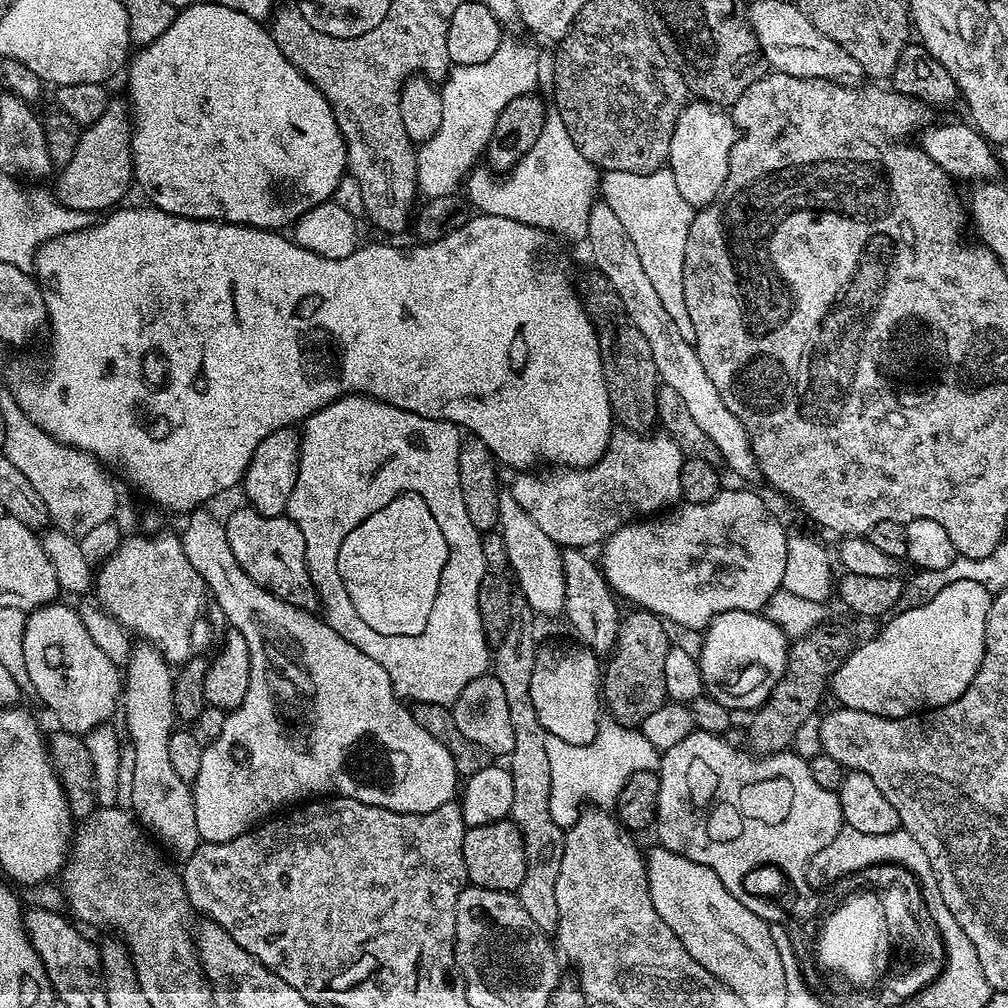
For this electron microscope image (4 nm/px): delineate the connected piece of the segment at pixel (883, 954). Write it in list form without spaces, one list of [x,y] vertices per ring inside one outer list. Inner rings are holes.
[[[862,892],[859,894],[848,894],[843,897],[844,904],[840,904],[837,908],[832,908],[829,912],[820,912],[818,919],[822,921],[826,926],[828,926],[828,930],[826,930],[826,936],[824,936],[824,944],[822,944],[822,962],[826,964],[826,966],[830,966],[830,970],[838,970],[838,968],[842,968],[842,970],[846,970],[848,972],[848,980],[844,980],[844,984],[848,984],[850,988],[858,988],[858,986],[864,986],[864,984],[868,984],[868,986],[874,986],[874,1006],[876,1005],[876,986],[880,986],[878,984],[878,972],[882,970],[882,966],[884,966],[884,972],[886,974],[890,974],[890,970],[892,970],[892,974],[900,974],[900,972],[896,972],[892,966],[892,950],[890,950],[890,936],[894,936],[894,934],[898,934],[898,928],[896,928],[896,932],[892,932],[892,930],[886,930],[886,928],[892,928],[892,920],[890,918],[886,918],[884,914],[880,914],[880,908],[878,908],[878,902],[874,902],[872,900],[872,894],[869,892]]]

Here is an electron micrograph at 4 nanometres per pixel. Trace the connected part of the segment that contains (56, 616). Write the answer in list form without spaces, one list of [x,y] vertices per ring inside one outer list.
[[[53,602],[51,604],[43,604],[40,608],[36,608],[33,610],[33,612],[27,613],[26,619],[24,621],[24,637],[22,638],[22,654],[26,654],[26,674],[30,674],[30,682],[32,683],[31,691],[33,693],[36,692],[36,696],[38,699],[41,700],[42,703],[45,704],[46,707],[49,708],[50,711],[52,711],[52,716],[54,719],[57,720],[59,727],[63,729],[65,732],[74,732],[77,734],[87,734],[90,731],[93,731],[98,727],[100,724],[106,724],[109,723],[113,718],[111,717],[112,715],[115,714],[117,715],[118,712],[118,705],[121,703],[122,700],[122,676],[121,673],[116,669],[114,666],[114,662],[110,662],[110,658],[106,658],[106,654],[102,654],[102,650],[98,650],[98,645],[92,641],[90,638],[90,634],[86,634],[86,626],[82,626],[82,618],[80,617],[79,611],[75,607],[71,608],[70,605],[68,604],[60,604],[61,602]]]

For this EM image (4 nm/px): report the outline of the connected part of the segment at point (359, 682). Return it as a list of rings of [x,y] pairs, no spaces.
[[[193,510],[187,513],[186,526],[179,533],[182,542],[182,550],[186,550],[186,558],[190,558],[190,566],[198,570],[198,574],[204,580],[205,589],[216,599],[220,612],[229,621],[231,628],[238,630],[242,638],[246,638],[246,646],[250,646],[250,686],[246,689],[246,698],[242,698],[242,706],[238,706],[233,712],[226,715],[226,726],[222,726],[222,734],[218,734],[216,740],[211,741],[205,747],[202,754],[202,766],[198,770],[198,778],[192,788],[194,798],[194,818],[198,822],[198,834],[201,841],[217,844],[218,842],[230,842],[241,836],[243,832],[256,827],[257,824],[269,819],[273,814],[287,809],[289,806],[299,805],[309,798],[320,798],[325,794],[354,798],[358,802],[366,802],[370,806],[389,808],[395,812],[413,812],[422,814],[430,810],[438,810],[438,806],[453,803],[458,792],[458,773],[454,766],[454,758],[434,734],[426,734],[422,726],[418,726],[413,709],[401,697],[396,695],[390,682],[390,674],[374,662],[374,658],[366,658],[362,650],[358,650],[342,634],[338,634],[328,625],[327,619],[313,614],[307,608],[295,608],[282,598],[278,598],[270,590],[258,586],[242,566],[238,566],[238,558],[234,558],[234,550],[230,550],[230,542],[226,538],[226,530],[221,521],[216,521],[208,510]]]

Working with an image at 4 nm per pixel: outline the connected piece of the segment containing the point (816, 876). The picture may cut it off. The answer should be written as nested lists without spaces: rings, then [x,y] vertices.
[[[847,826],[840,829],[838,838],[830,842],[830,846],[818,850],[814,858],[808,863],[807,887],[824,888],[835,885],[836,881],[853,874],[859,874],[865,868],[871,868],[877,864],[898,864],[907,872],[916,875],[916,879],[924,882],[930,876],[928,855],[922,850],[922,846],[914,836],[906,831],[891,832],[890,834],[861,834]]]

